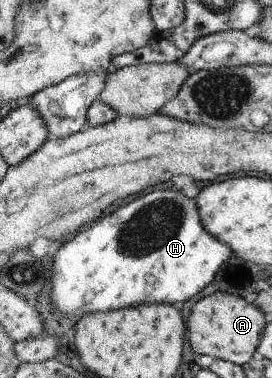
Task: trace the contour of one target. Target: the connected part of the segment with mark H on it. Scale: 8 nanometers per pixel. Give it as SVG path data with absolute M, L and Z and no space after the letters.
M173 188L166 189L165 191L153 191L153 193L137 197L135 201L119 207L119 209L105 217L99 217L98 220L95 220L95 224L91 225L87 231L77 233L69 243L65 243L55 253L53 273L51 273L51 287L49 288L51 301L53 301L55 309L61 315L67 315L67 317L71 318L81 318L86 316L87 313L103 313L103 311L111 311L111 309L131 308L133 305L140 305L141 303L171 303L171 305L182 305L182 303L189 301L194 295L205 289L215 279L215 275L221 269L221 265L225 261L229 261L233 255L233 251L231 251L229 245L225 245L223 241L217 241L207 231L207 227L203 227L203 221L199 217L199 205L193 199L185 197L182 192Z

